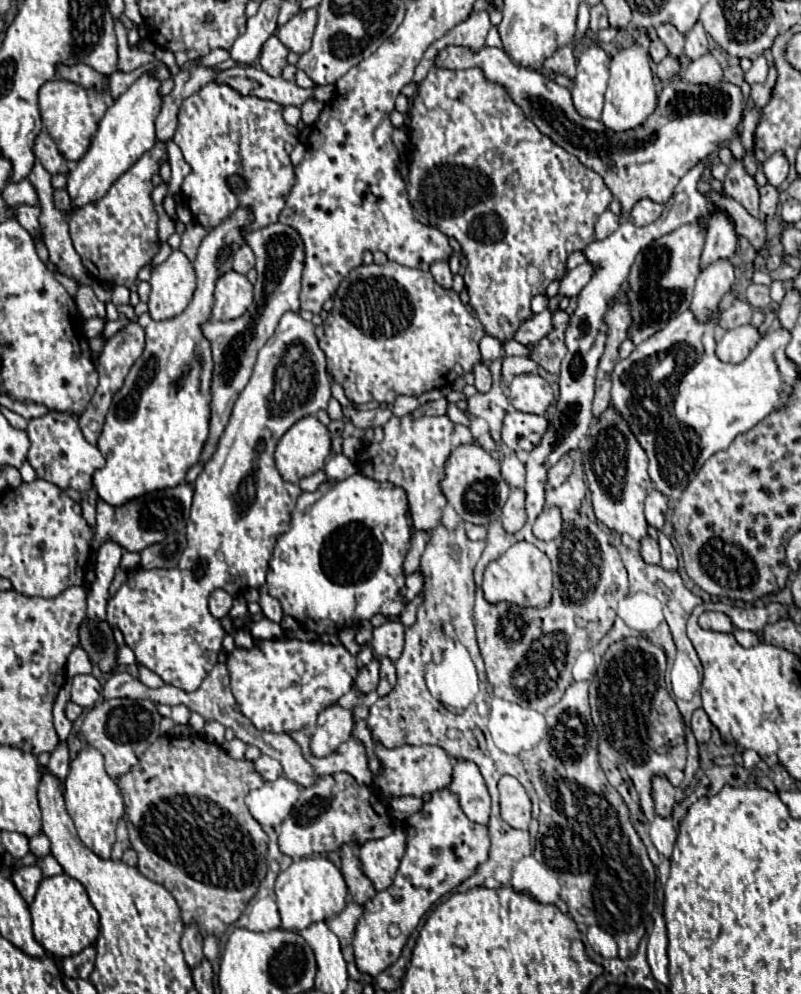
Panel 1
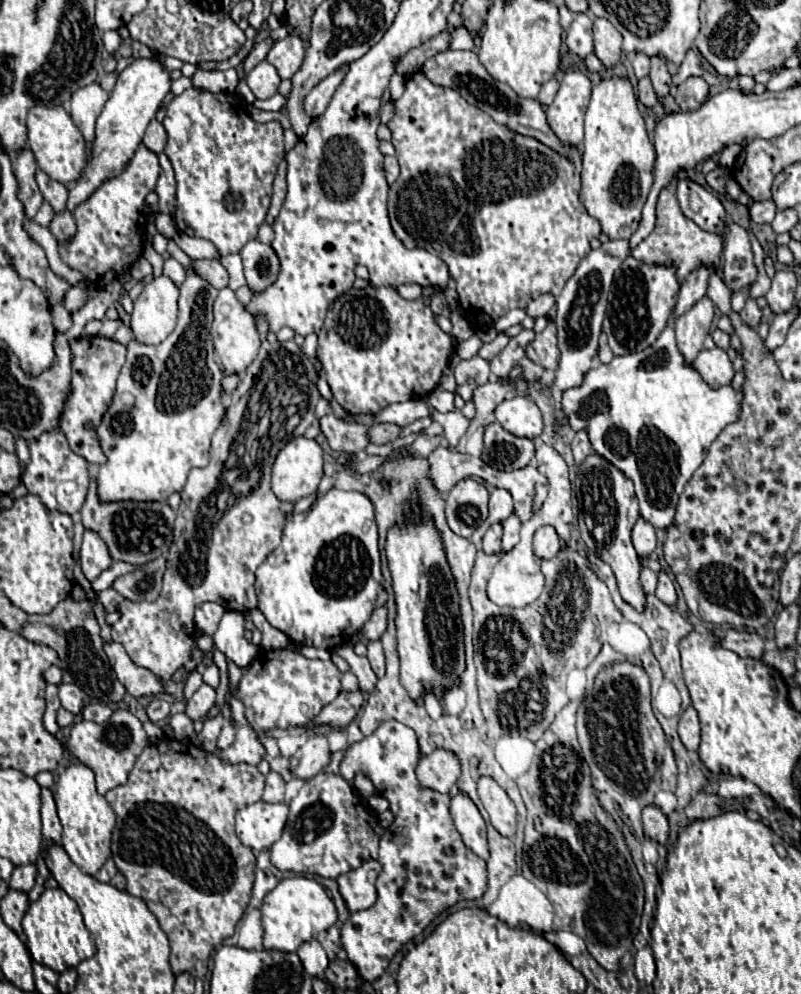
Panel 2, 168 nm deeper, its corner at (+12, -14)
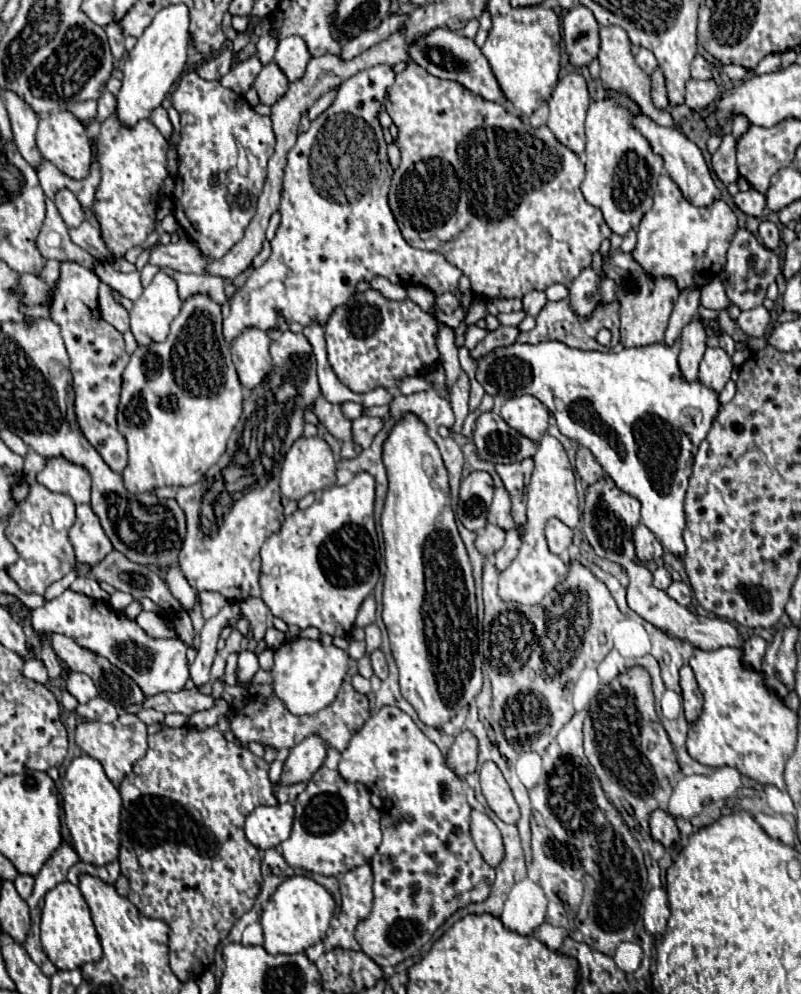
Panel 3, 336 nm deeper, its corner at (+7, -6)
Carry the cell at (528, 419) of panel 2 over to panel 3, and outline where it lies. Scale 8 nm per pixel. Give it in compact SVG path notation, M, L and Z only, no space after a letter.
M523 394L513 396L503 404L501 418L519 434L537 442L539 436L547 430L549 410L535 396Z

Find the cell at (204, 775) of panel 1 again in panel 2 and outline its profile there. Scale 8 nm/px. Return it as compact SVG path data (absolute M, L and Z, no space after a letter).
M166 738L158 744L148 744L142 754L138 756L132 772L128 774L128 782L126 784L120 784L118 788L110 790L106 794L106 800L110 802L110 806L114 808L116 812L116 826L114 826L114 832L112 832L112 858L116 862L116 868L124 874L126 878L126 892L132 894L132 896L138 896L142 898L150 912L158 918L160 922L160 928L166 932L168 940L170 940L170 966L172 966L172 972L174 974L182 974L182 972L188 972L190 976L194 978L204 978L206 976L206 966L208 966L208 958L212 954L212 950L228 936L234 934L236 930L236 924L238 920L242 918L248 902L250 902L250 894L252 894L252 884L254 884L254 870L256 870L256 858L252 854L250 848L246 848L236 832L234 832L234 814L236 810L244 808L250 802L258 802L262 800L262 792L264 792L264 782L266 782L266 776L256 768L256 766L250 766L250 764L224 764L216 754L212 752L206 752L198 746L194 746L192 742L188 740L174 740L174 738Z

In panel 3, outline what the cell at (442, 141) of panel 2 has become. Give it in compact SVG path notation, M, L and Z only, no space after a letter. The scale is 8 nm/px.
M407 64L407 68L395 76L393 86L387 90L385 110L389 112L395 126L399 128L399 136L397 136L395 144L401 150L401 164L393 172L393 178L391 178L389 206L401 228L401 234L411 246L421 248L421 250L439 252L453 266L457 266L471 280L473 296L477 296L481 300L523 298L531 290L547 290L551 284L557 284L557 282L569 286L571 280L575 280L575 276L579 276L579 272L583 268L587 268L587 264L591 264L591 256L599 250L601 242L611 236L611 230L607 228L599 208L587 204L581 194L581 182L585 176L583 162L567 146L559 144L559 140L555 140L555 136L551 134L551 130L547 126L531 128L531 124L527 124L519 116L511 114L505 106L487 102L481 96L471 94L459 82L439 80L439 78L431 76L425 68L419 68L419 64Z

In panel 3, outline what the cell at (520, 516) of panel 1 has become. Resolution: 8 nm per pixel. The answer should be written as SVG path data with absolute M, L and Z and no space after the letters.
M487 524L485 530L477 536L475 546L477 546L477 550L479 550L483 556L491 556L491 554L495 554L495 552L503 546L503 542L505 542L505 532L503 532L503 528L499 528L499 526L495 526L495 524Z

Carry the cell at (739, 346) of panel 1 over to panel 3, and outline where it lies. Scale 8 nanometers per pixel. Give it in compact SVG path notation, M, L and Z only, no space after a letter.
M707 348L699 364L699 380L711 390L721 392L731 380L731 370L733 362L723 348Z

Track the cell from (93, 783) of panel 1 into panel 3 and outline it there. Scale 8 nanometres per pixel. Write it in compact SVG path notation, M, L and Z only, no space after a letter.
M81 754L75 758L63 778L61 786L65 822L73 838L73 846L79 854L79 860L93 866L105 866L119 856L119 826L121 826L121 796L119 790L109 782L103 772L103 766Z

